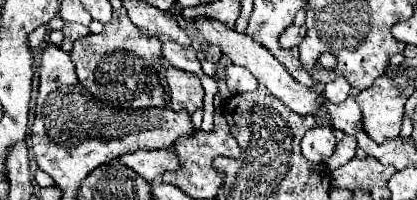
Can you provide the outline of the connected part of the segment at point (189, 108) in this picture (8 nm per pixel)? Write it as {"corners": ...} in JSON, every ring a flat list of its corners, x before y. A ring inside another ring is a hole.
{"corners":[[169,67,165,71,165,77,167,77,167,85,169,85,171,107,181,107,187,113,195,113,195,111,203,109,205,91,203,91,197,75]]}

